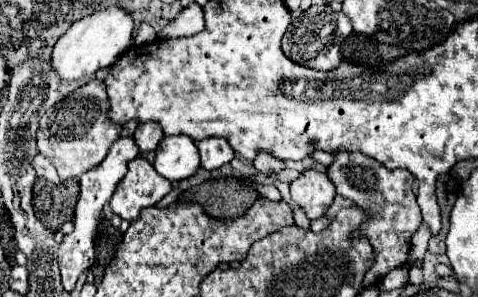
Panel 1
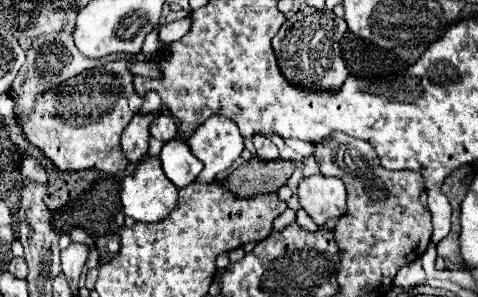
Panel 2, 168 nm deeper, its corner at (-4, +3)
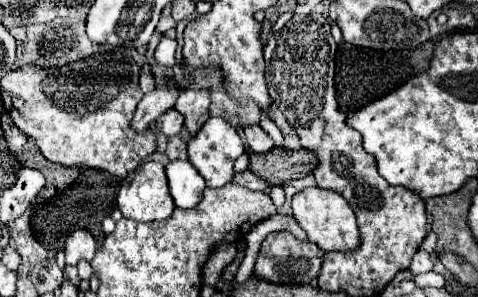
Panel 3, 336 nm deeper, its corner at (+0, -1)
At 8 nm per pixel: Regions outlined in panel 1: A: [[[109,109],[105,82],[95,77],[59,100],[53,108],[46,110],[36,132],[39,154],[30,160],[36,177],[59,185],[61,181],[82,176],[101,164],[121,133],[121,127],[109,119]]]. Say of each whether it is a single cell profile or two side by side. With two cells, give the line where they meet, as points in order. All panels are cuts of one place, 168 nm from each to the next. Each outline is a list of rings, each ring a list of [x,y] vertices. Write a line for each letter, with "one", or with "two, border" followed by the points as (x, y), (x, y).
A: two, border (39, 154), (41, 153), (51, 163), (60, 181)

